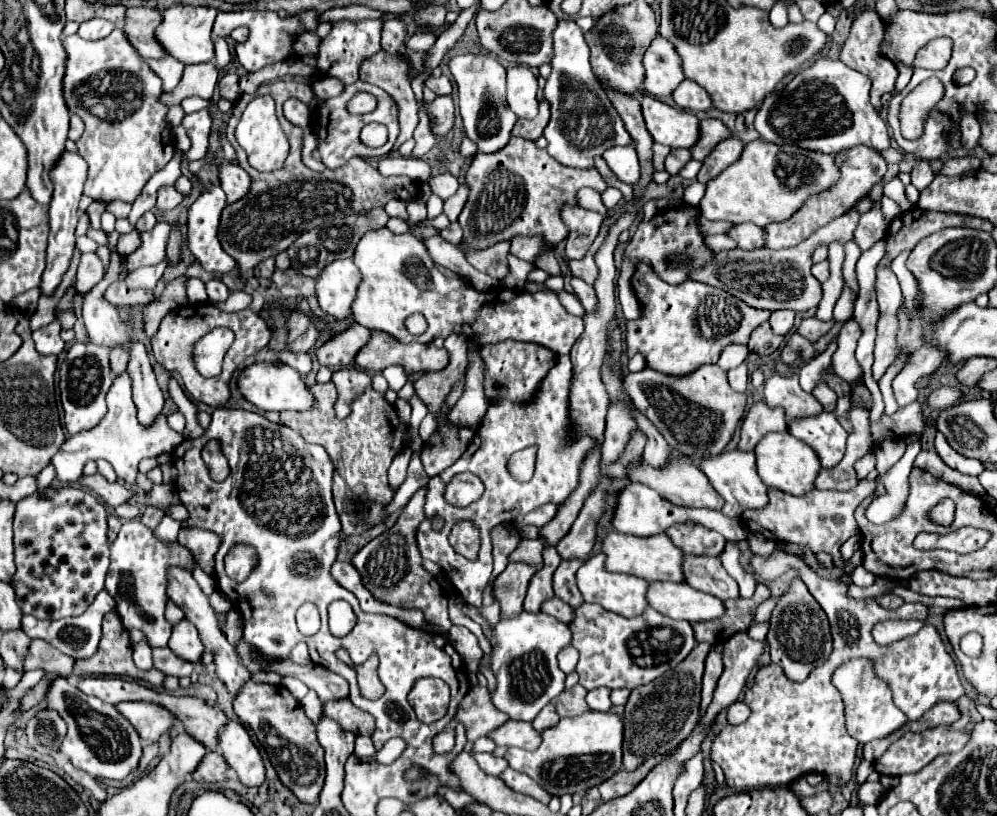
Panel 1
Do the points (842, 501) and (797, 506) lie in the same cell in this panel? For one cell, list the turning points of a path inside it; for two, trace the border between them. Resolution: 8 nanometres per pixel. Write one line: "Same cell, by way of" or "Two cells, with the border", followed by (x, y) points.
Same cell, by way of (821, 508)

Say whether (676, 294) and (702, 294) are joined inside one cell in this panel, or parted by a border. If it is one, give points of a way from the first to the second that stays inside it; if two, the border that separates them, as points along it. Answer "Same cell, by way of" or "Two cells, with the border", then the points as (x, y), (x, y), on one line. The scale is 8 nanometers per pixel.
Same cell, by way of (695, 286)

